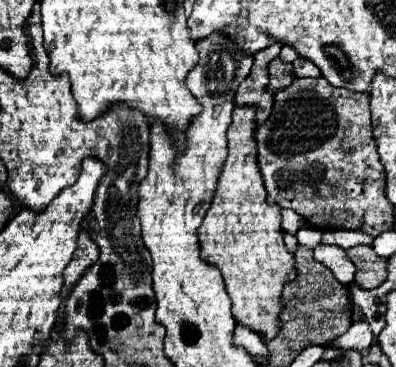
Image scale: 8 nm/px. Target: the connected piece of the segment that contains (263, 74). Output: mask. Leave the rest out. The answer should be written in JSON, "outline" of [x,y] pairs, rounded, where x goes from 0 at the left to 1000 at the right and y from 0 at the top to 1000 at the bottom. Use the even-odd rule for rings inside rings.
{"outline":[[[692,117],[692,123],[672,128],[672,139],[652,139],[652,150],[641,155],[641,183],[636,183],[631,204],[593,248],[593,289],[621,286],[621,275],[646,281],[646,335],[652,341],[672,335],[672,324],[682,319],[682,302],[687,302],[692,259],[672,248],[672,232],[677,232],[677,188],[672,183],[707,144],[707,134],[712,134],[712,117]]]}

